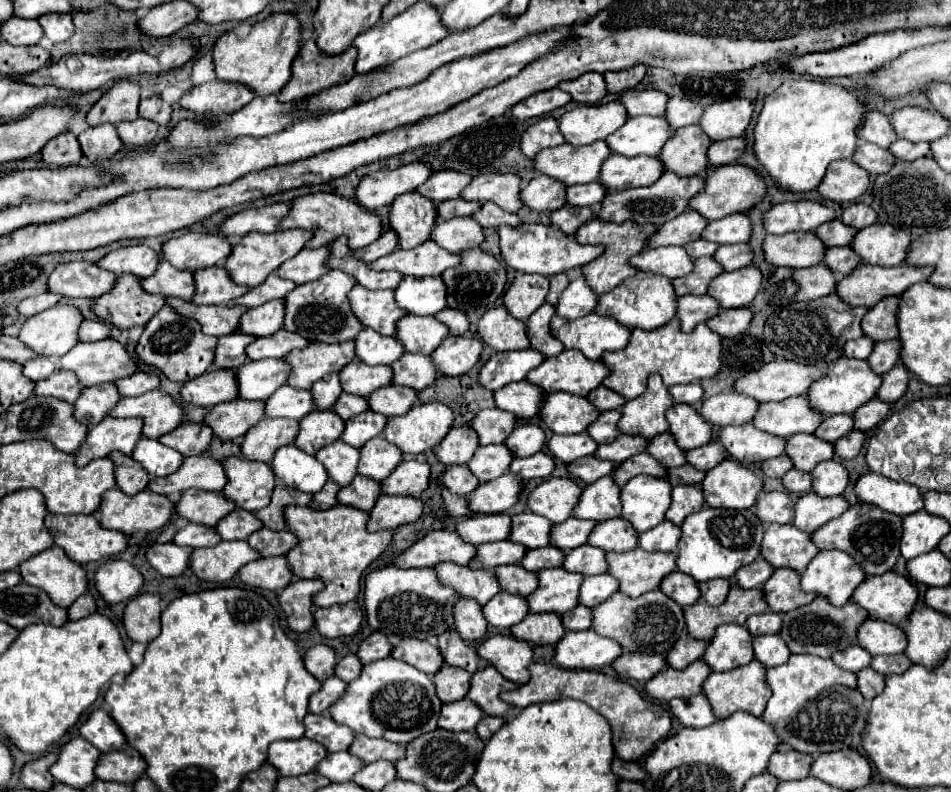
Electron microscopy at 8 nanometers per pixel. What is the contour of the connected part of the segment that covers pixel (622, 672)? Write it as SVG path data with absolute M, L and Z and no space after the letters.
M624 653L614 661L614 667L620 677L634 681L648 681L658 671L668 667L662 653Z

